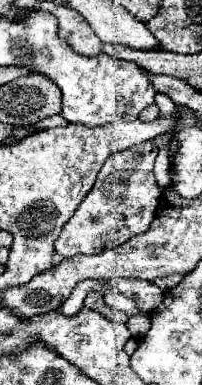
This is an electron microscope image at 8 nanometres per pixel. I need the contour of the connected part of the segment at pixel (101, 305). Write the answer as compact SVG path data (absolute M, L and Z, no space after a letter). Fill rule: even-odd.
M92 294L92 296L86 298L86 308L96 310L98 314L106 316L106 318L112 320L112 322L126 322L126 320L128 320L128 316L126 316L124 312L118 312L118 310L114 310L112 306L108 306L106 300L104 300L102 296L98 296L98 294Z

